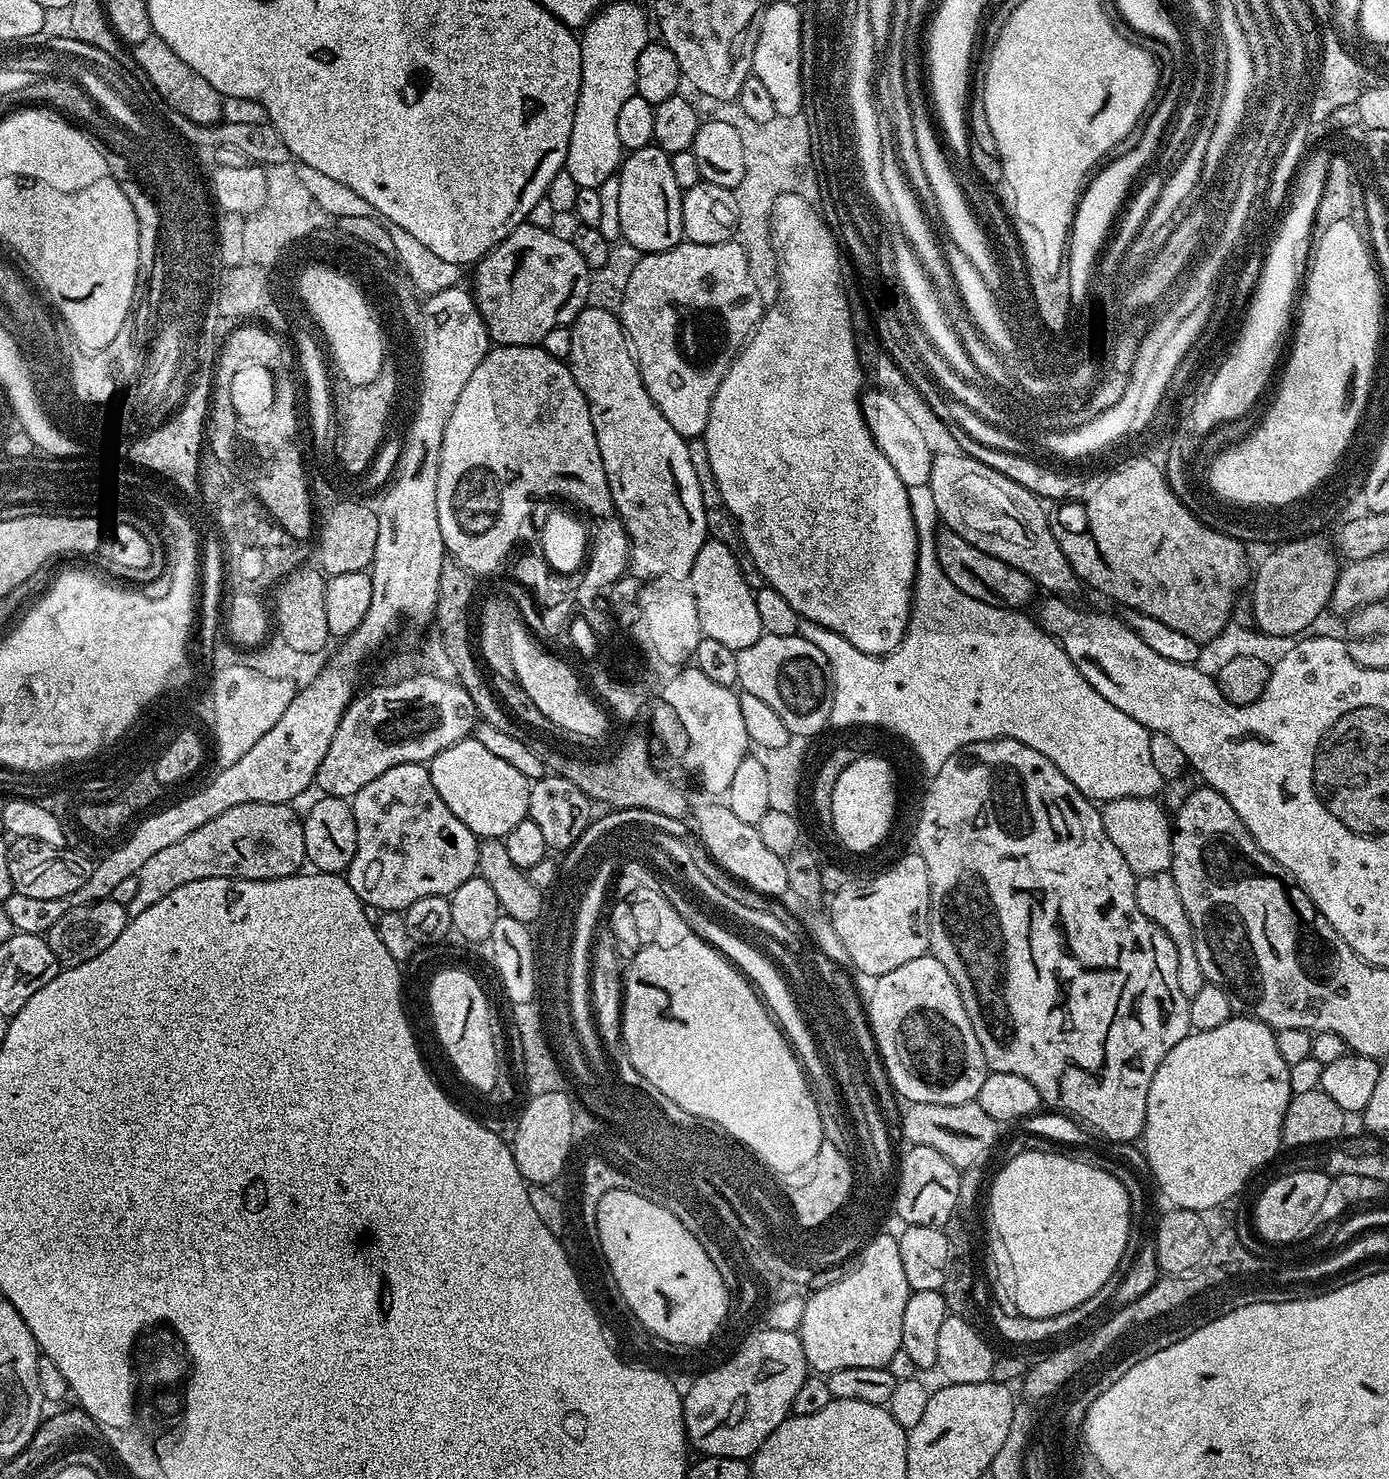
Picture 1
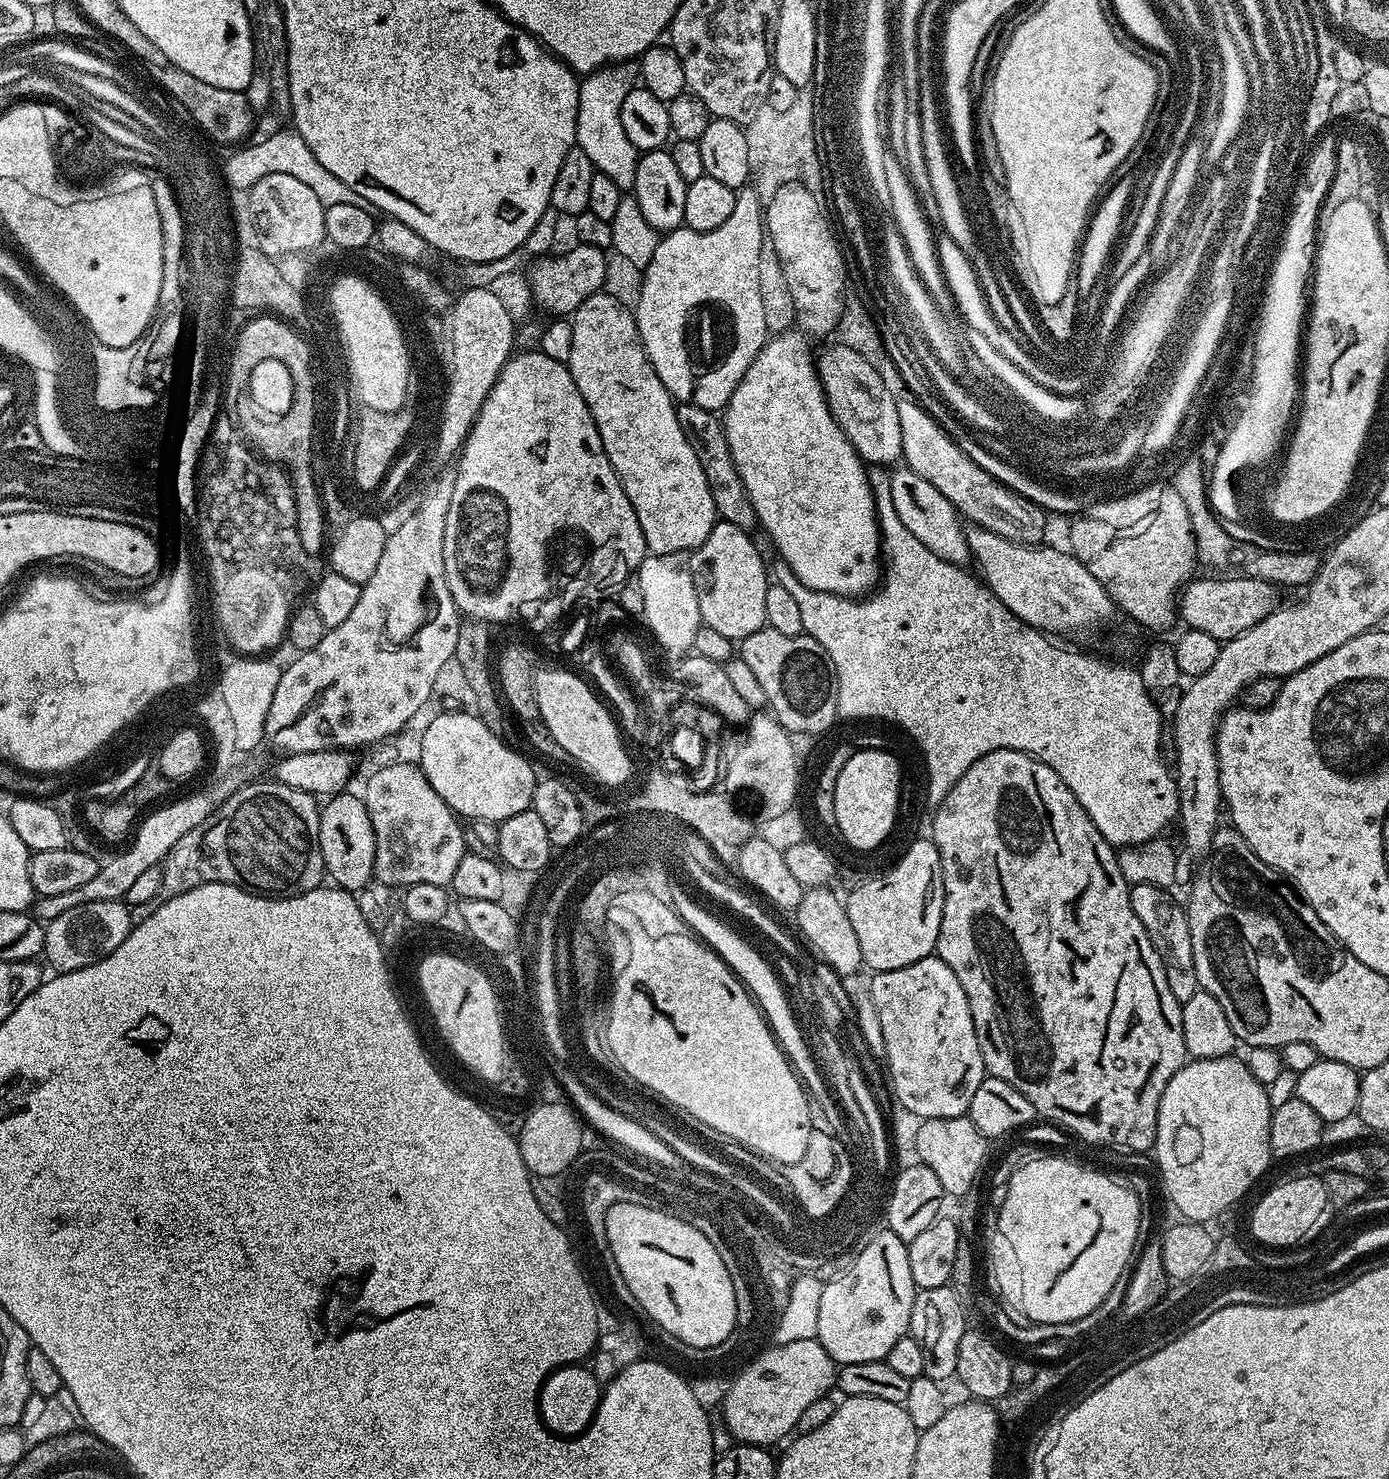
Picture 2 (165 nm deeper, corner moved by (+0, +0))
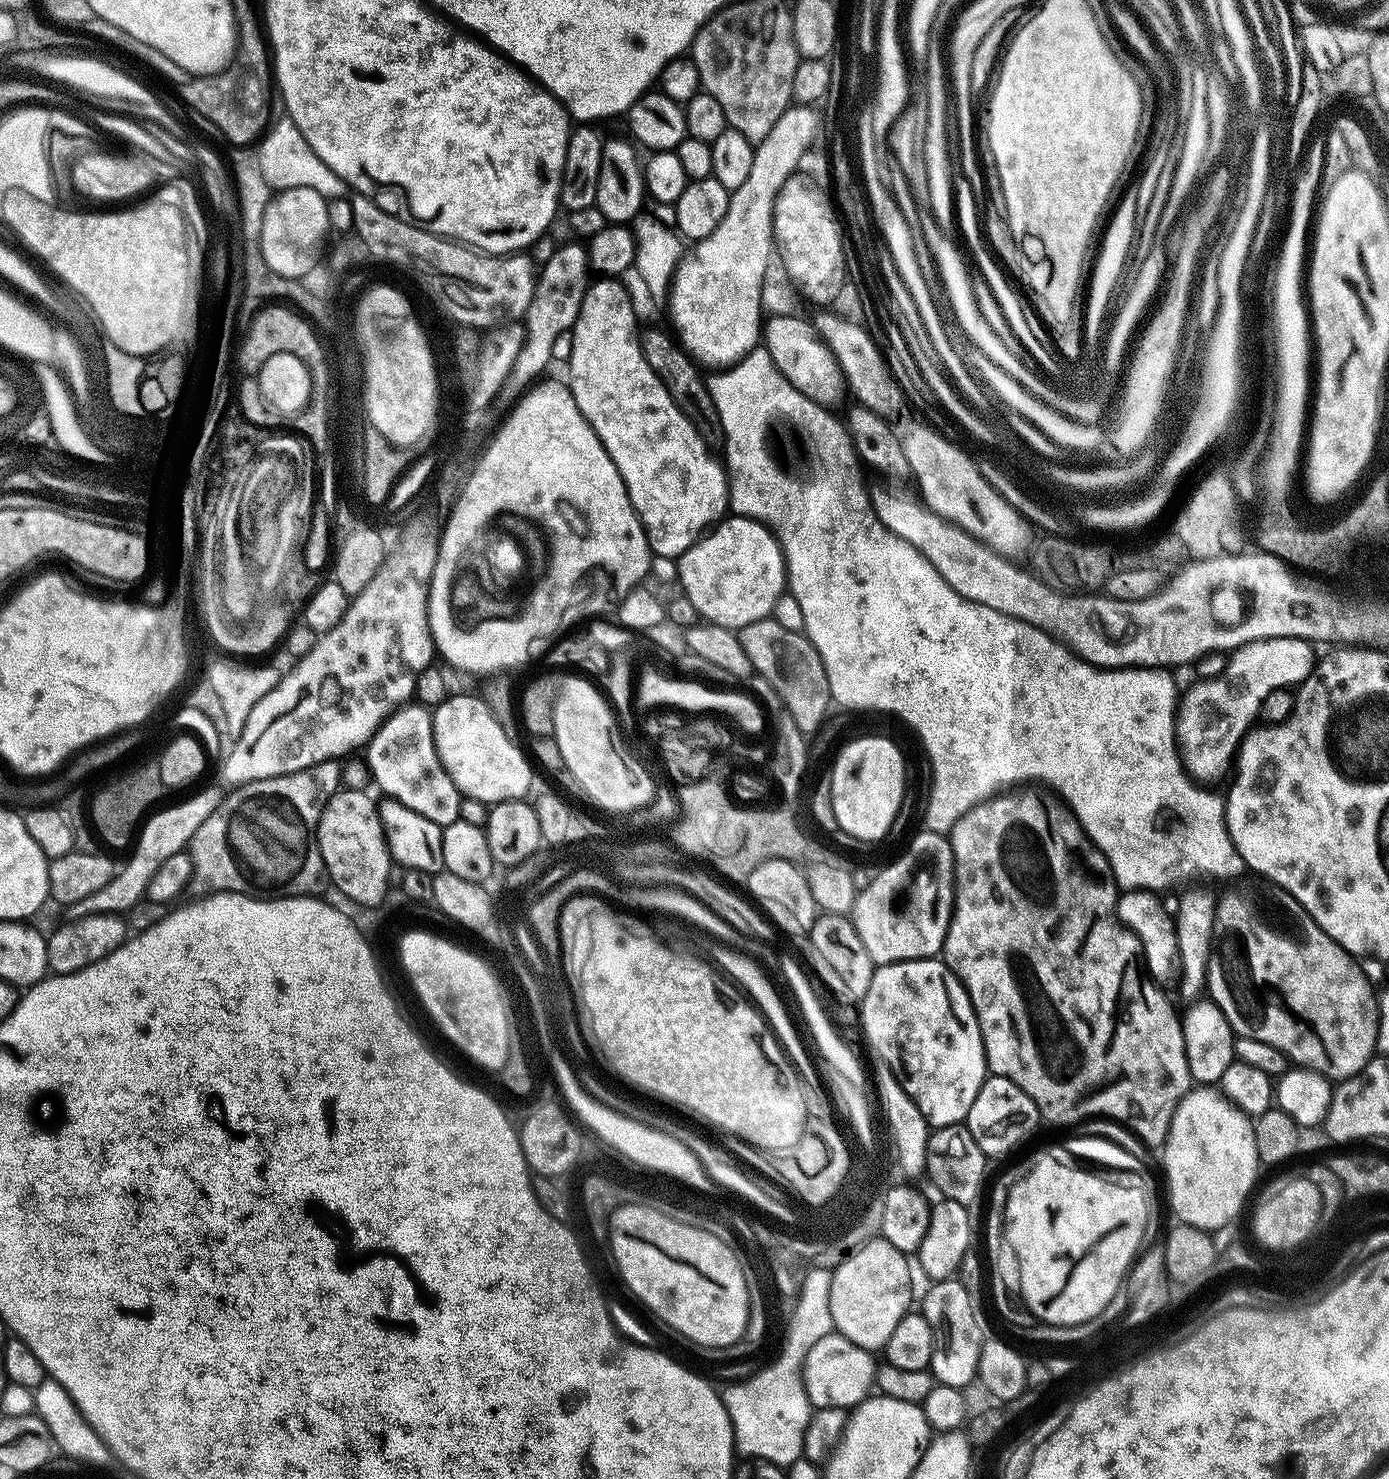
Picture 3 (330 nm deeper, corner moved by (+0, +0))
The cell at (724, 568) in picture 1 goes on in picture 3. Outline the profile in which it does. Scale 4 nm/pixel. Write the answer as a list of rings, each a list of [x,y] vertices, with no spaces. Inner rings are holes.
[[[729,515],[719,521],[694,546],[690,546],[690,550],[679,556],[675,563],[678,584],[684,587],[681,588],[683,595],[694,602],[694,610],[698,610],[701,621],[723,628],[738,630],[742,626],[750,626],[750,622],[769,619],[774,610],[774,602],[778,602],[778,598],[786,592],[784,555],[780,543],[769,528],[745,516]]]

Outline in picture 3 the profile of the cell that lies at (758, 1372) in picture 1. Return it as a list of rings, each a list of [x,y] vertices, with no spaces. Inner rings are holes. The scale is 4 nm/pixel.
[[[833,1330],[810,1346],[810,1354],[804,1359],[804,1390],[813,1409],[843,1408],[851,1410],[862,1401],[867,1400],[874,1388],[874,1379],[878,1367],[872,1361],[873,1353],[866,1348],[854,1346],[846,1337]]]

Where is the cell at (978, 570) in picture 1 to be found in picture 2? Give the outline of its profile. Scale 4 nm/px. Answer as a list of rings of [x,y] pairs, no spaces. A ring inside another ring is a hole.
[[[896,466],[891,469],[888,481],[892,487],[892,505],[894,510],[898,510],[898,518],[902,518],[902,526],[926,546],[926,550],[938,554],[951,564],[967,565],[970,560],[968,551],[968,538],[965,529],[960,529],[962,525],[961,517],[956,511],[956,507],[938,490],[938,486],[933,486],[931,482],[926,482],[922,474],[918,474],[907,466]]]

